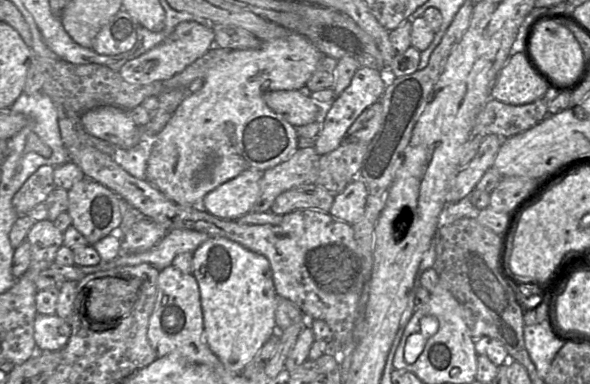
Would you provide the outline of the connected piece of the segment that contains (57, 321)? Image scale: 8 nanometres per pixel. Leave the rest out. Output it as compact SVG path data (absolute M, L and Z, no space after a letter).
M37 313L34 320L34 340L42 351L60 351L70 338L71 327L57 314Z

